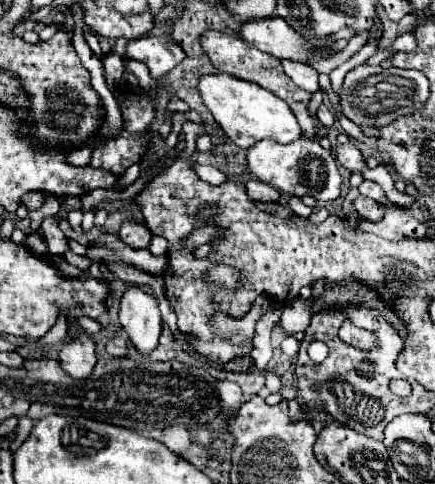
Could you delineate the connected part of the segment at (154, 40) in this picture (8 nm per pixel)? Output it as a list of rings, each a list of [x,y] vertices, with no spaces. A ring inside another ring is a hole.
[[[165,33],[161,37],[141,37],[137,41],[129,41],[125,47],[125,57],[143,61],[149,67],[151,75],[159,79],[161,75],[169,73],[175,65],[179,65],[185,59],[185,53]]]

